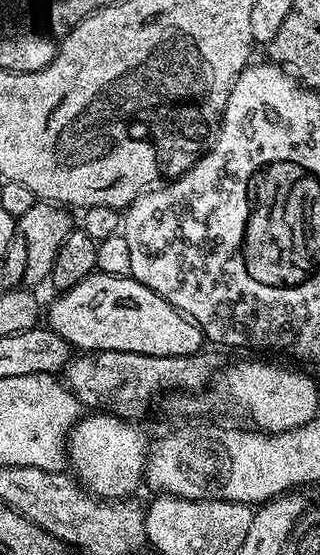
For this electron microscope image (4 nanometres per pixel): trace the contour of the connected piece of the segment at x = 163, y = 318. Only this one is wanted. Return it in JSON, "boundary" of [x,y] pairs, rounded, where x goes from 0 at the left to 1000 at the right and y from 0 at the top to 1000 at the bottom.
{"boundary":[[[297,488],[172,537],[178,541],[144,555],[147,589],[175,596],[228,629],[253,636],[369,631],[472,641],[609,641],[634,629],[625,625],[644,620],[638,596],[603,580],[600,571],[578,569],[544,551],[531,551],[519,537],[481,530],[469,515],[444,515],[444,508],[409,497],[347,497]]]}

